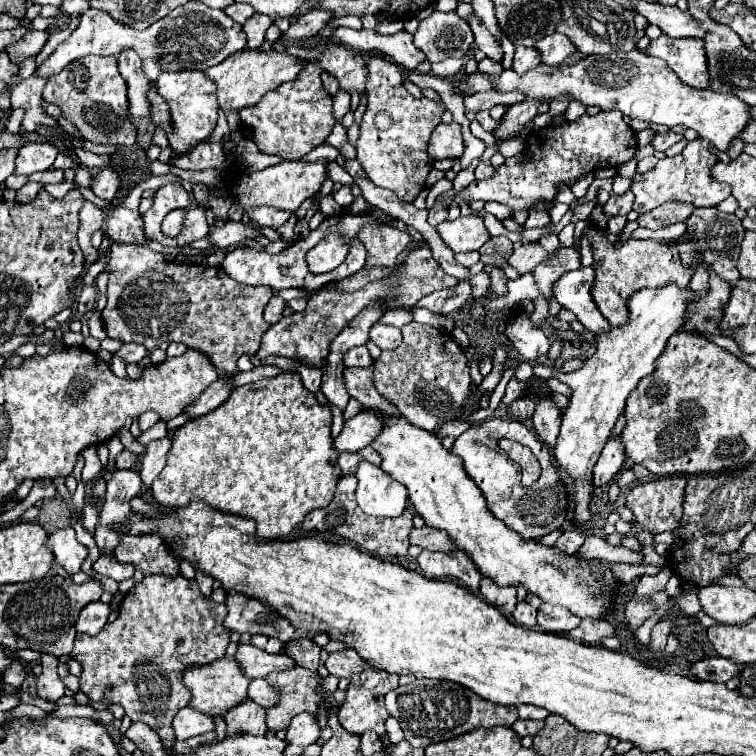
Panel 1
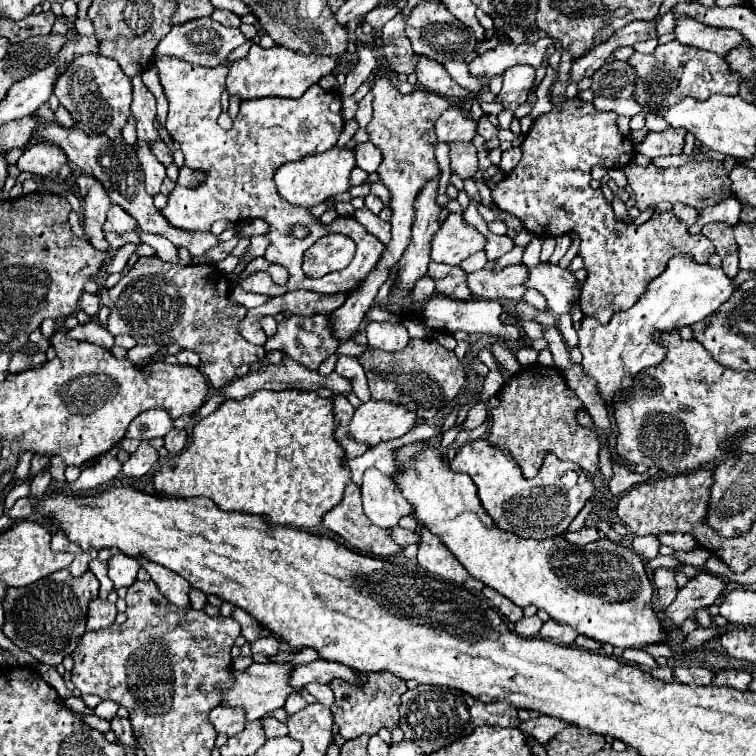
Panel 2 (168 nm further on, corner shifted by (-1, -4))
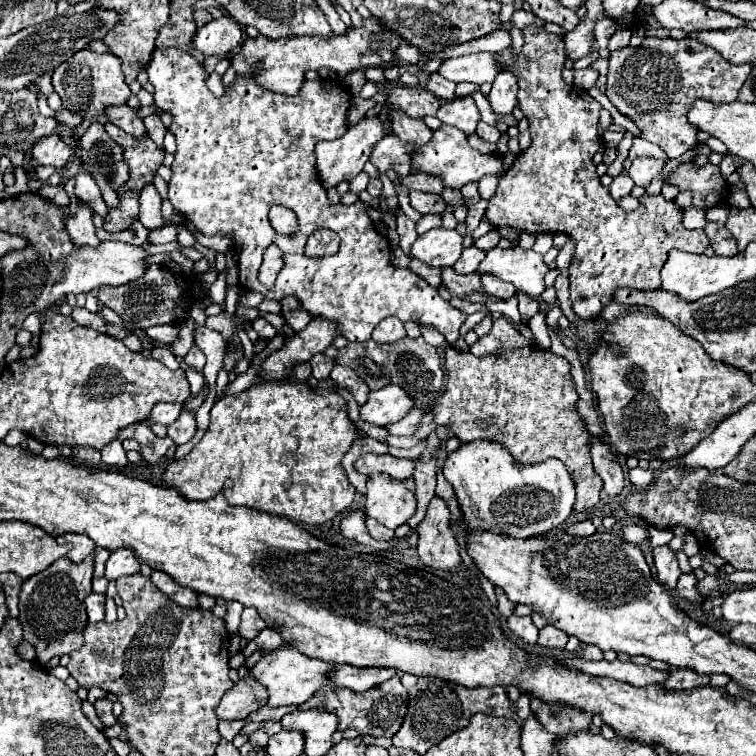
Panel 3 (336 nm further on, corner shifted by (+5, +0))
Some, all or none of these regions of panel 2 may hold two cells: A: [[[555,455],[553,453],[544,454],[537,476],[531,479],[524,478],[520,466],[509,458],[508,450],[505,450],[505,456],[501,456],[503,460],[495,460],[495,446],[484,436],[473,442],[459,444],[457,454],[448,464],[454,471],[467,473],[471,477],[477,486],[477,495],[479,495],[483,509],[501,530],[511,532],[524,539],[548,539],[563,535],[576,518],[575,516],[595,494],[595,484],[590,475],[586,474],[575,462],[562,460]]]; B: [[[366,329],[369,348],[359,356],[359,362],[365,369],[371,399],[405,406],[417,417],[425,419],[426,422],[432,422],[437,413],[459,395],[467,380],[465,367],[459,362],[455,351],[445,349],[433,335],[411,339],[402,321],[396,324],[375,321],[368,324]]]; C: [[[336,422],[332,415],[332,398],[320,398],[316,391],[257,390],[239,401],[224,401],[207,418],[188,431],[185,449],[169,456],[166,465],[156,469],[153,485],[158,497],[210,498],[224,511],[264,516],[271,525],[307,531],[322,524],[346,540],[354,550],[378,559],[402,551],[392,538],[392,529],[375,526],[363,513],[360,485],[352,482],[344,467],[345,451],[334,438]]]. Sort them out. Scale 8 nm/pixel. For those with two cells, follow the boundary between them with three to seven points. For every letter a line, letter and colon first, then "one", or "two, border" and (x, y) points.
A: one
B: two, border (412, 339), (401, 349), (391, 352), (377, 347), (369, 347)
C: two, border (351, 482), (344, 488), (341, 499), (321, 518), (320, 523)

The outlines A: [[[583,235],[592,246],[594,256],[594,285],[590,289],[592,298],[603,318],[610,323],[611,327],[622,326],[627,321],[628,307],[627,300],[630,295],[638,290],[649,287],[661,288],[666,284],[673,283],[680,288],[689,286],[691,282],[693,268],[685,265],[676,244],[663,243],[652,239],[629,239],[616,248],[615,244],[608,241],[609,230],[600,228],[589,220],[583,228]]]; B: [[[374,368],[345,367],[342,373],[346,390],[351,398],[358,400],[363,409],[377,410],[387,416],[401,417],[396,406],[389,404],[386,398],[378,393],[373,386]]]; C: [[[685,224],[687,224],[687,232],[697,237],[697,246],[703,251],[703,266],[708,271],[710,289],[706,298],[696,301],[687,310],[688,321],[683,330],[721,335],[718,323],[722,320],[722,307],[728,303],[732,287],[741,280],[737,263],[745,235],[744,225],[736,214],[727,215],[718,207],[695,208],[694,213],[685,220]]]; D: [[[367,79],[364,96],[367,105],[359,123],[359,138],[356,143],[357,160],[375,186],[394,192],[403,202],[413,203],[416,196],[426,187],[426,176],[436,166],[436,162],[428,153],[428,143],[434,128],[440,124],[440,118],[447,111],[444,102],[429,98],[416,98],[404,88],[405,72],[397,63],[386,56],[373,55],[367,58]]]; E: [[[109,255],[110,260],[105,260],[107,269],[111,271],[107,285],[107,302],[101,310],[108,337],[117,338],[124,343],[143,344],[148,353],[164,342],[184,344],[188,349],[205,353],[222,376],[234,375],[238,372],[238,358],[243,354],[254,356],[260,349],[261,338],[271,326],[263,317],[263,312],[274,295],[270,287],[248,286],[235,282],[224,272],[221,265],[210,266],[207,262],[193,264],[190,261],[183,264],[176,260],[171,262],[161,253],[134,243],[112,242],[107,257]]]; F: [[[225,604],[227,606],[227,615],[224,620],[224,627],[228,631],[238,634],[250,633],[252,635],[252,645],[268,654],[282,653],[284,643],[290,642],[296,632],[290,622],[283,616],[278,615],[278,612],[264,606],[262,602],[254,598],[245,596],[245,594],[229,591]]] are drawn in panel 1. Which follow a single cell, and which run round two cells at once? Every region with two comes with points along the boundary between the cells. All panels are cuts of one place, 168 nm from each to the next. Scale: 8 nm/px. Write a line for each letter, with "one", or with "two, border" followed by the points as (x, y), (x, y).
A: one
B: one
C: two, border (703, 263), (706, 263), (717, 275), (732, 286)
D: one
E: one
F: two, border (252, 635), (272, 635), (283, 643)

